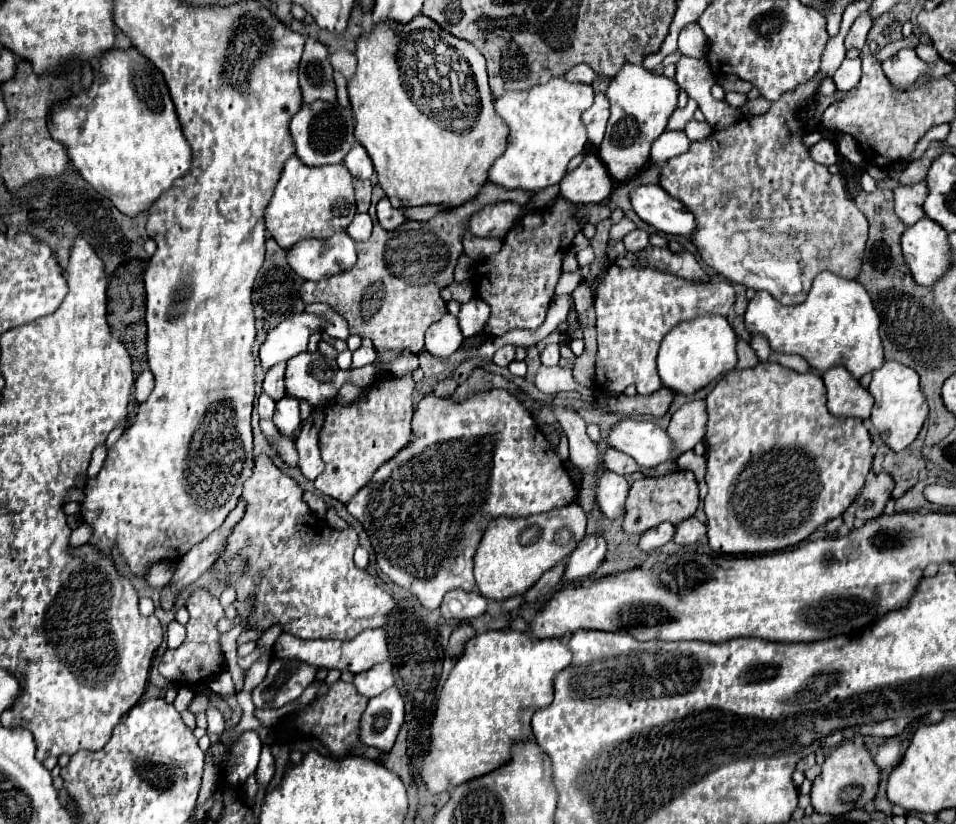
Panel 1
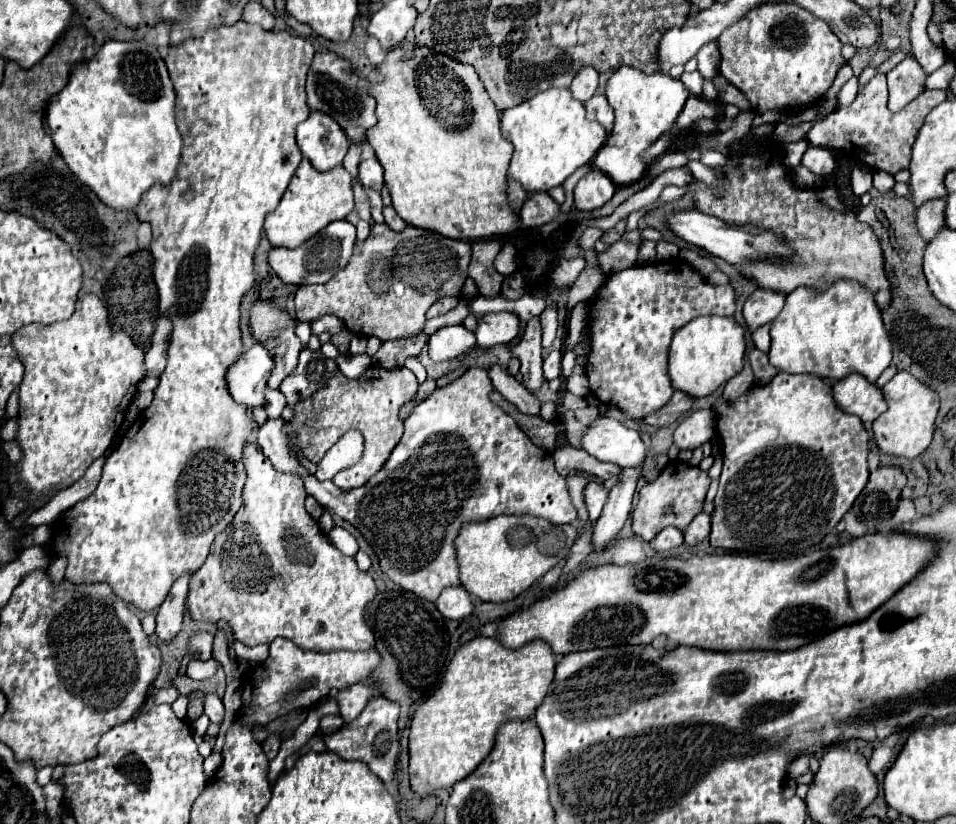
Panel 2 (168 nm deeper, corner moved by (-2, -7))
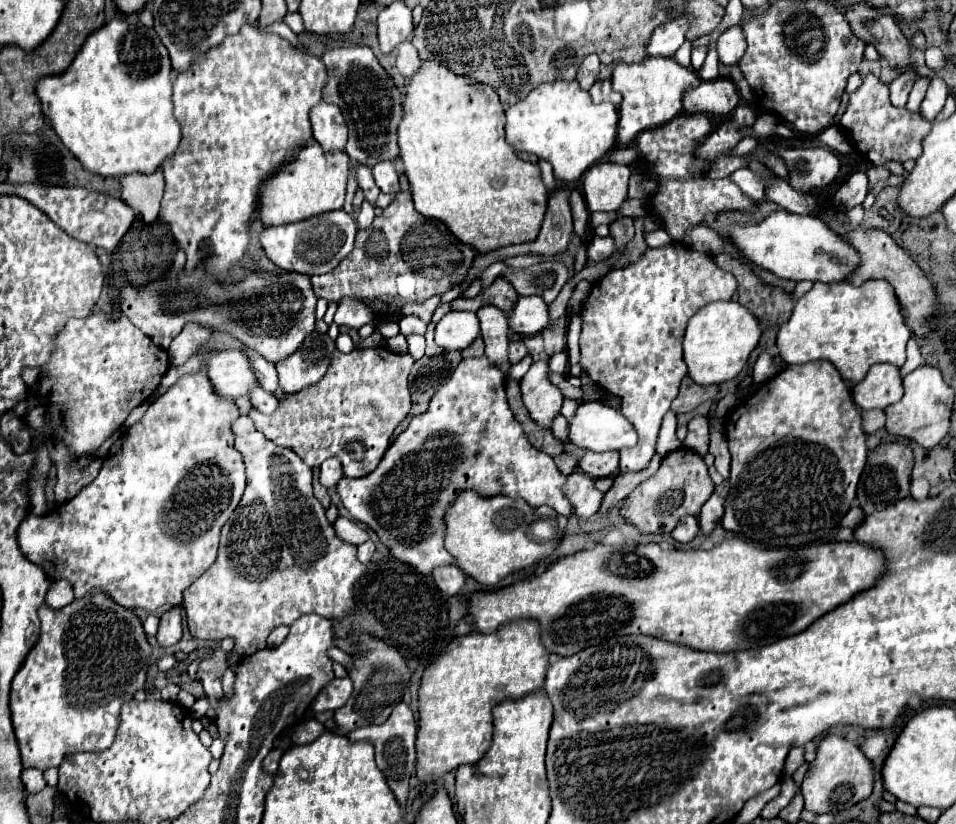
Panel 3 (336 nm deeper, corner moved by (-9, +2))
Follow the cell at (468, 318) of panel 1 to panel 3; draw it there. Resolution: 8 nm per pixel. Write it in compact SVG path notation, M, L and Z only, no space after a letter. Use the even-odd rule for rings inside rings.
M539 295L519 297L517 307L507 311L509 329L515 333L539 333L547 327L547 303Z

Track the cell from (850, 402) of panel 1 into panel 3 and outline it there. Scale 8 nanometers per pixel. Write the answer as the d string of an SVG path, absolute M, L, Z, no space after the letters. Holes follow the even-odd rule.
M871 365L865 379L853 385L853 399L859 409L885 409L903 395L901 375L891 365Z

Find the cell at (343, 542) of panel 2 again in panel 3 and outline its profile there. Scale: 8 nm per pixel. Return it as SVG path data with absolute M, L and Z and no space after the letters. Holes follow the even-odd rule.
M339 517L339 519L333 523L333 527L335 527L335 533L337 533L343 541L347 541L347 543L351 543L351 545L361 545L363 541L369 539L367 531L363 531L361 527L357 527L357 525L355 525L351 519L347 519L347 517Z

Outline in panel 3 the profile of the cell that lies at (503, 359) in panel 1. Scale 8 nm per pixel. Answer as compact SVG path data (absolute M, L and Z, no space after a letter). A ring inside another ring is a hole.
M509 339L509 361L515 365L519 363L523 357L527 355L527 349L525 349L525 343L521 339Z

